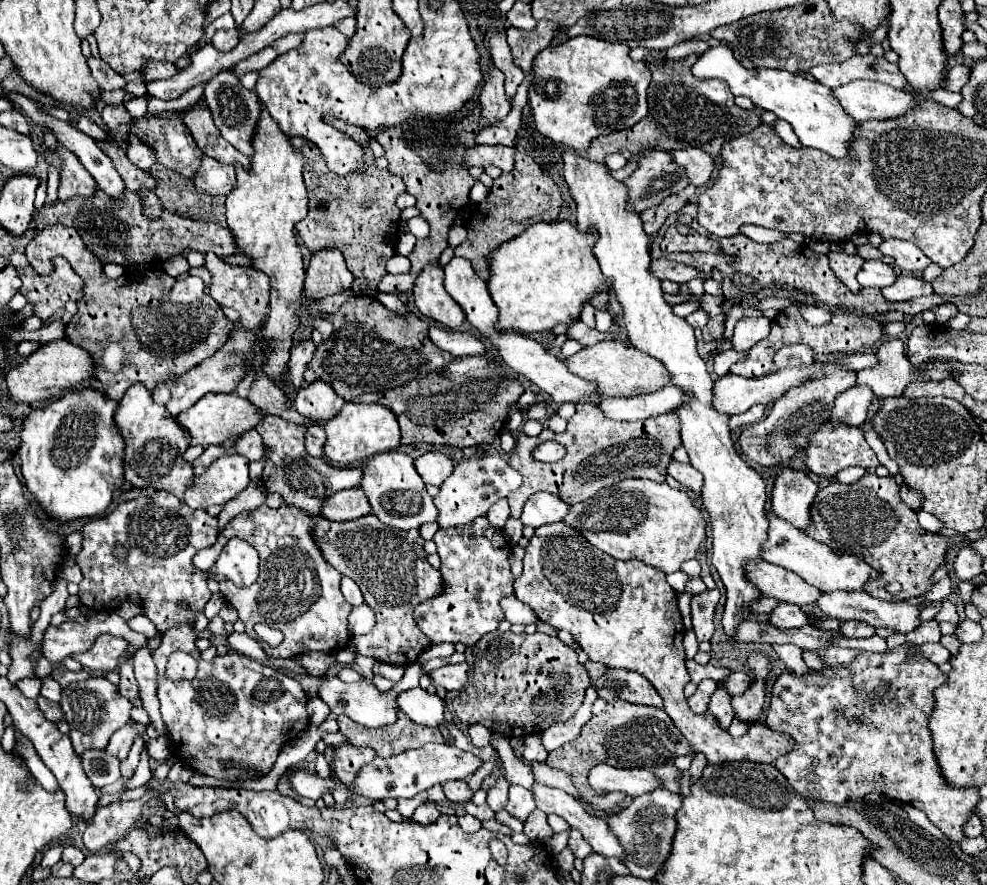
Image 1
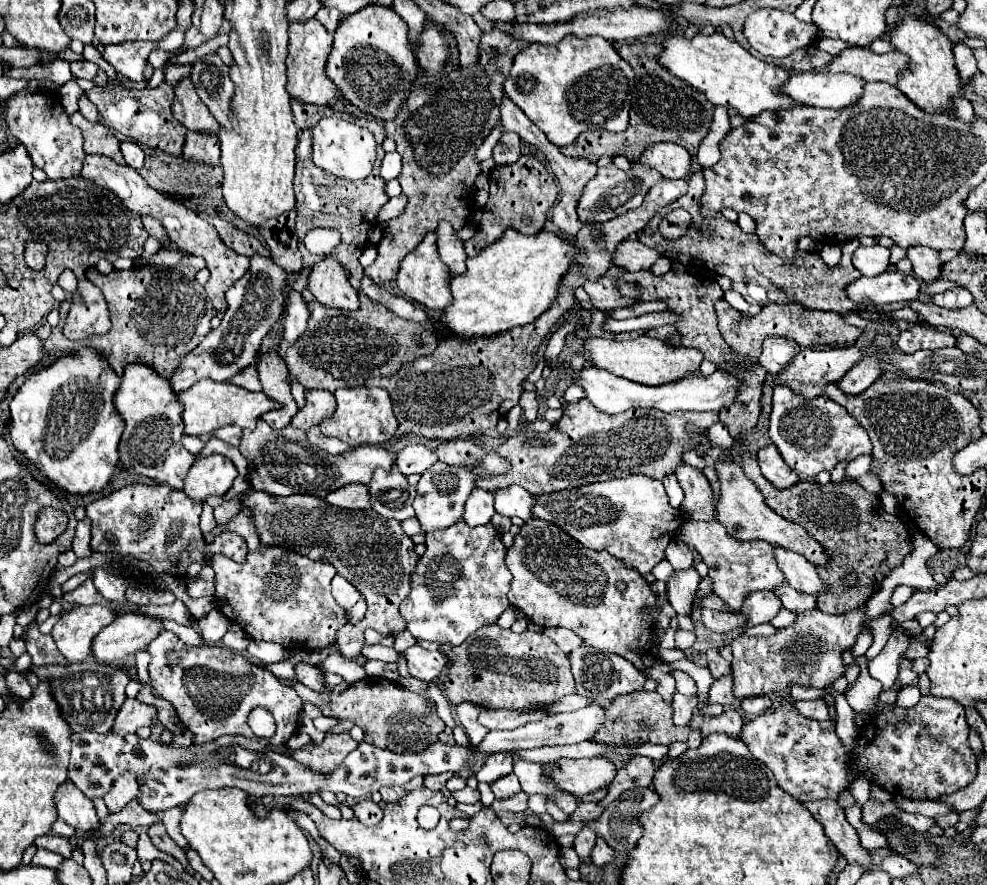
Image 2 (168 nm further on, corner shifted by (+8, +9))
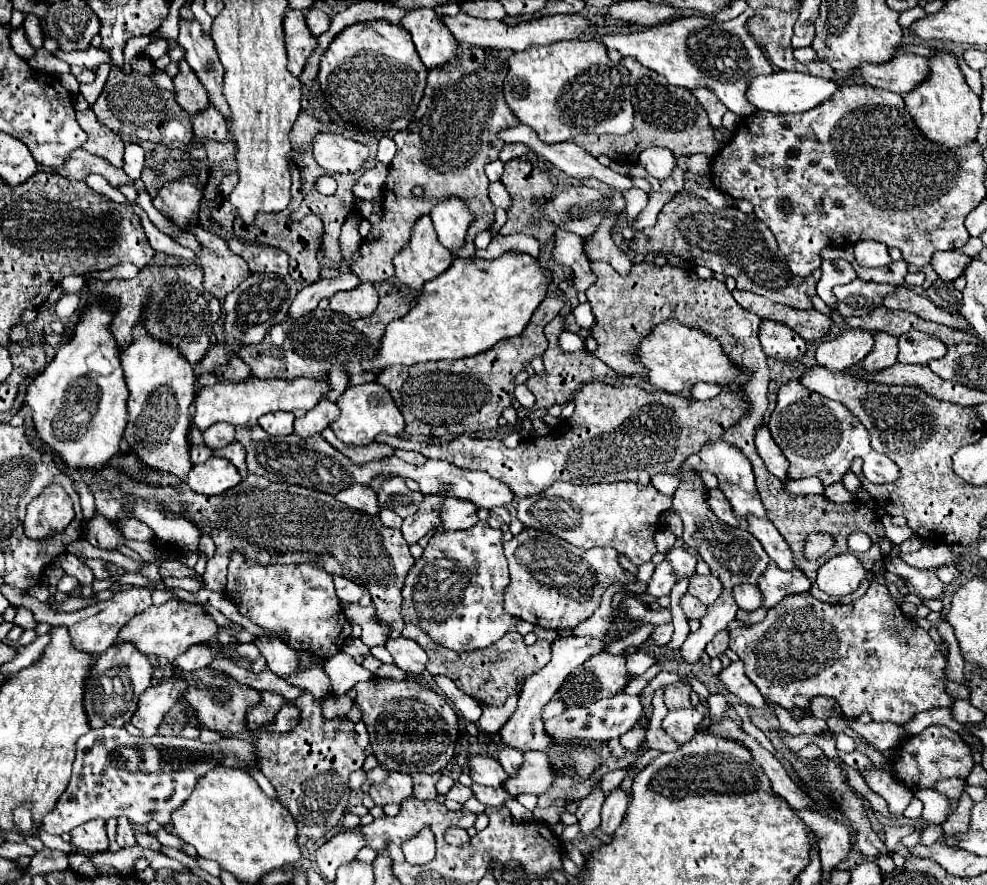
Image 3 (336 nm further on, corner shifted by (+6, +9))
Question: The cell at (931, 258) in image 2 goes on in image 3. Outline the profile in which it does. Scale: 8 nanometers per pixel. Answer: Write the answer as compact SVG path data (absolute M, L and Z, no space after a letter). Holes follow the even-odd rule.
M957 250L937 252L933 256L933 268L943 280L957 280L959 276L963 276L969 262L971 262L971 256L961 254Z

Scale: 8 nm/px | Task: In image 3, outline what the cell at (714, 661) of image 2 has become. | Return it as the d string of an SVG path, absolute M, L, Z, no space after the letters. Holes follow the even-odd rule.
M725 628L725 630L717 632L715 638L707 644L707 654L709 654L711 658L717 658L717 656L721 656L727 648L729 648L729 630Z

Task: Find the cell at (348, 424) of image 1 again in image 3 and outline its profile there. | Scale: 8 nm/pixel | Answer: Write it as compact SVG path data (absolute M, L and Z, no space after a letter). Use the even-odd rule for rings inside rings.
M369 382L369 384L361 384L361 386L349 386L345 390L345 394L337 400L337 406L339 406L341 414L329 428L335 432L335 436L339 440L343 440L347 444L367 446L381 432L399 436L405 428L405 418L403 418L401 410L397 408L397 404L393 402L389 390L377 382Z

